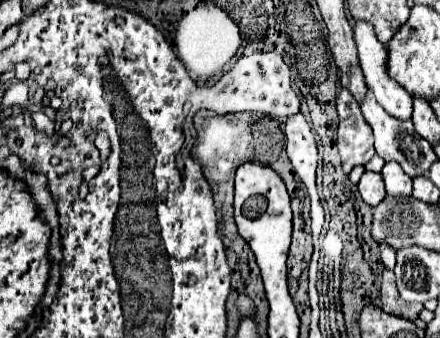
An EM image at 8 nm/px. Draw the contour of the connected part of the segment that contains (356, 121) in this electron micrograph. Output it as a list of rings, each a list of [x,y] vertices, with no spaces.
[[[345,89],[337,93],[337,113],[339,113],[337,147],[341,153],[343,171],[351,173],[355,165],[365,165],[375,155],[373,129],[365,121],[359,103]]]

